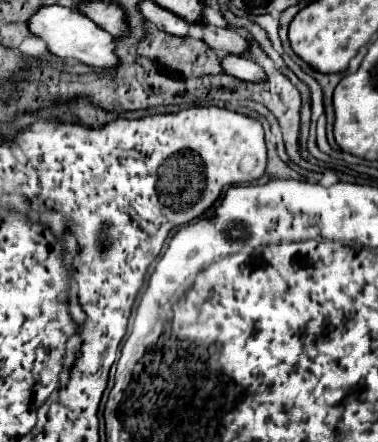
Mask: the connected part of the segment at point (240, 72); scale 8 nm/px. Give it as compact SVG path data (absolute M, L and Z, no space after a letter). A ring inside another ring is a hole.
M225 56L221 64L225 64L227 74L233 74L239 80L247 80L247 82L267 80L265 70L261 66L257 66L257 62L249 56Z

